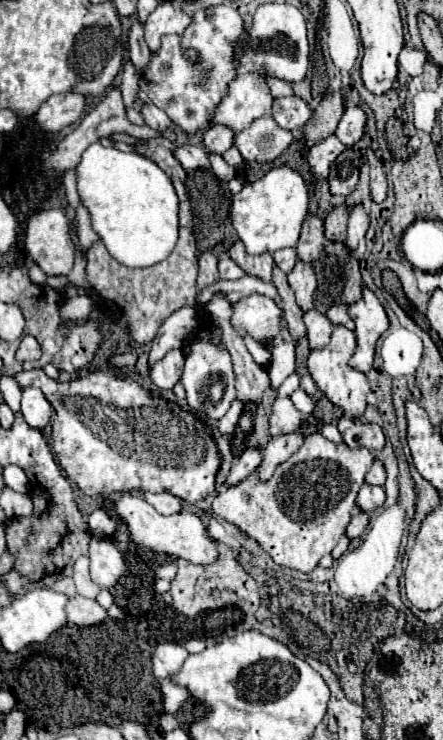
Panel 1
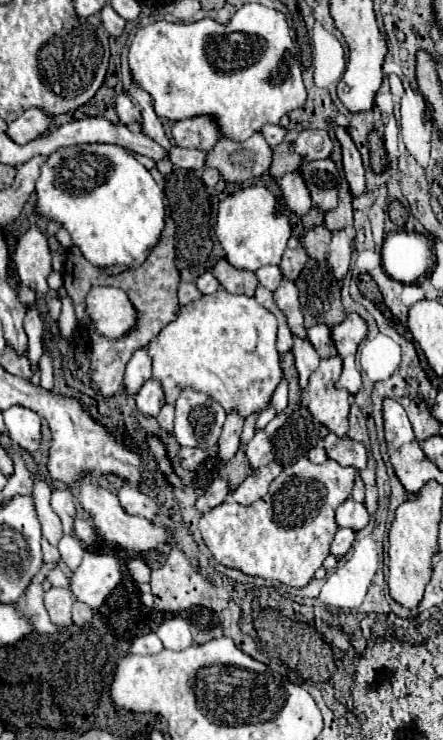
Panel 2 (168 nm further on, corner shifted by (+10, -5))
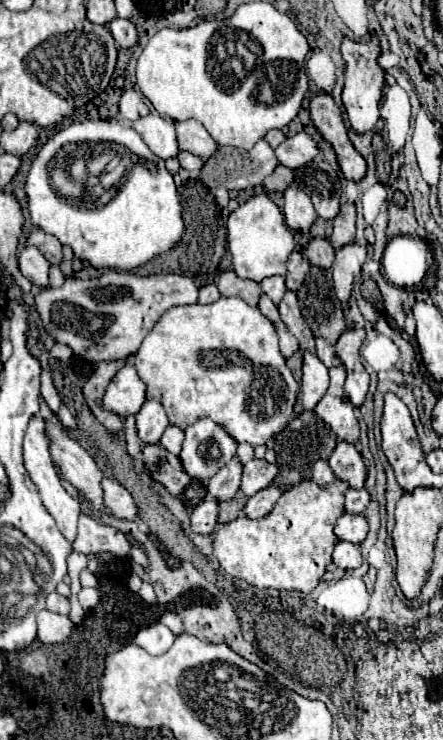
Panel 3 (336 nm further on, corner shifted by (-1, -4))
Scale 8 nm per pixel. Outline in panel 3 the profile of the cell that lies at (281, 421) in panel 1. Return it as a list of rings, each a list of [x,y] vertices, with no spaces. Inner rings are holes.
[[[253,458],[243,468],[241,490],[245,492],[245,496],[253,496],[257,490],[269,486],[275,480],[277,474],[279,474],[277,464],[269,464],[265,458],[259,458],[259,460]]]

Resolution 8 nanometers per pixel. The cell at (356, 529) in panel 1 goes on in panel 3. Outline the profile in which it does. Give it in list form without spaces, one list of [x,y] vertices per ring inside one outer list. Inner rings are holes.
[[[337,542],[335,550],[333,550],[333,562],[347,570],[347,568],[357,568],[361,566],[361,550],[359,550],[359,544],[353,544],[353,542]]]

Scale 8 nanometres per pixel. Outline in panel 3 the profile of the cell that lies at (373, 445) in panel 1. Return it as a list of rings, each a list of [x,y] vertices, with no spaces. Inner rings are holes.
[[[337,442],[333,454],[329,456],[331,468],[335,470],[335,478],[343,478],[351,488],[363,488],[367,478],[367,468],[363,464],[363,456],[349,442]]]

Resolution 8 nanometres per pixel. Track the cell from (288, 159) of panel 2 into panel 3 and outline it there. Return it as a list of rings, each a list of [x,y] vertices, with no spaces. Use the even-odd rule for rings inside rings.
[[[279,164],[279,166],[275,168],[275,172],[263,180],[263,188],[283,192],[283,190],[293,182],[293,178],[295,178],[293,170],[287,168],[287,166],[281,166],[281,164]]]

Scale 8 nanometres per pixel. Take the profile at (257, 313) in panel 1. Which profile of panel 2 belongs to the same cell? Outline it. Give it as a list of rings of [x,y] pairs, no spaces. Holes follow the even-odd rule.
[[[224,289],[200,297],[196,303],[188,303],[188,307],[180,307],[176,319],[168,323],[144,349],[152,361],[152,379],[160,381],[166,403],[170,405],[176,403],[180,391],[190,387],[210,399],[216,399],[226,413],[236,411],[242,419],[246,419],[252,413],[262,413],[270,407],[274,389],[282,381],[280,355],[276,351],[276,317],[258,305],[254,297],[232,295]]]

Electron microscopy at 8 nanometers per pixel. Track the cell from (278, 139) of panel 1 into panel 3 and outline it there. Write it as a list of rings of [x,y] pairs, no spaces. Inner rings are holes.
[[[259,140],[251,150],[239,150],[233,146],[221,146],[217,152],[205,162],[201,170],[201,180],[209,186],[227,186],[227,190],[243,190],[259,186],[275,168],[277,168],[277,156],[275,150],[269,146],[267,140]]]

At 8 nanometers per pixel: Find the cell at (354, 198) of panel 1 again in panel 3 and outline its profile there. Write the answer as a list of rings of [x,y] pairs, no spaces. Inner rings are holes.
[[[345,202],[341,206],[341,212],[333,220],[333,234],[331,234],[331,244],[333,248],[341,248],[349,242],[355,240],[355,218],[357,218],[357,208],[353,202]]]

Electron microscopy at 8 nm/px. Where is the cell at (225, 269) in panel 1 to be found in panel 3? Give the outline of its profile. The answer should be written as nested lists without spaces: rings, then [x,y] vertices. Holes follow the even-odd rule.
[[[207,284],[199,290],[199,304],[209,304],[209,302],[215,302],[219,298],[219,290],[217,290],[217,284]]]

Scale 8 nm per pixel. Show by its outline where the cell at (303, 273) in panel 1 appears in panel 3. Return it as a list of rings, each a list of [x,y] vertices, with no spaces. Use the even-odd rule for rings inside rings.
[[[287,290],[287,294],[283,296],[283,300],[279,304],[279,312],[281,312],[281,318],[287,324],[289,332],[299,340],[301,350],[315,352],[313,332],[307,328],[307,324],[303,320],[303,314],[301,314],[299,302],[297,302],[297,294],[293,290]]]

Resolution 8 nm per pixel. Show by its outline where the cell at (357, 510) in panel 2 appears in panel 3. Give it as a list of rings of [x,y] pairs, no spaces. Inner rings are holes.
[[[345,512],[335,524],[335,534],[339,540],[361,544],[365,540],[367,532],[369,532],[369,522],[363,514]]]

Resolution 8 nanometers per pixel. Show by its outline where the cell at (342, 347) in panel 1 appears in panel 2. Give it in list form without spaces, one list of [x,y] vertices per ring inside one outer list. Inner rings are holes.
[[[338,355],[320,361],[320,367],[310,375],[308,383],[308,411],[314,419],[326,425],[330,433],[346,437],[350,393],[336,387],[340,373],[342,359]]]

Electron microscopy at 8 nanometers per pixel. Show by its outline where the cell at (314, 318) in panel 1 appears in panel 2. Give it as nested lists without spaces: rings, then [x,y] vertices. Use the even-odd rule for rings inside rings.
[[[294,337],[292,353],[294,353],[294,359],[296,359],[300,389],[306,391],[306,387],[308,387],[308,377],[312,375],[312,371],[316,371],[318,363],[320,363],[320,357],[316,355],[316,351],[314,351],[314,347],[310,345],[308,339],[298,339],[298,337]]]

